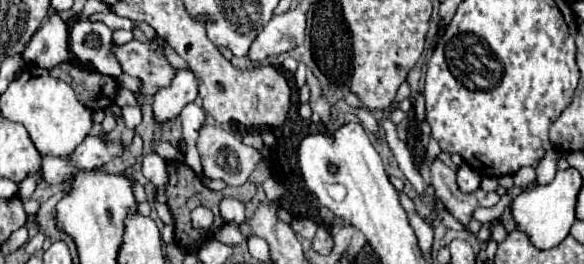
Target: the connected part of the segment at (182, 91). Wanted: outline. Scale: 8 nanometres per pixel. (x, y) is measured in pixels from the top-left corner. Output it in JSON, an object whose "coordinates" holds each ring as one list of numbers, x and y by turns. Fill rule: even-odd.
{"coordinates":[[175,68,175,76,167,88,157,90,153,112,159,122,173,120,181,108,193,102,197,96,197,80,189,68]]}

